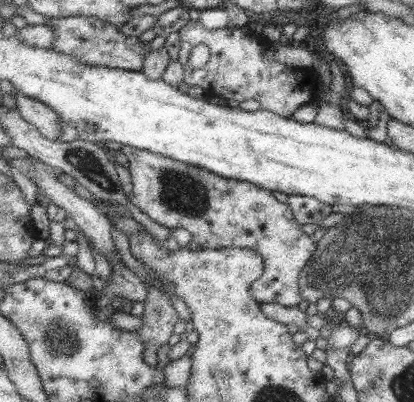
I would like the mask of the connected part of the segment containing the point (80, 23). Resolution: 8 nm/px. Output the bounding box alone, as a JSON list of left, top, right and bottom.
[47,16,147,71]

